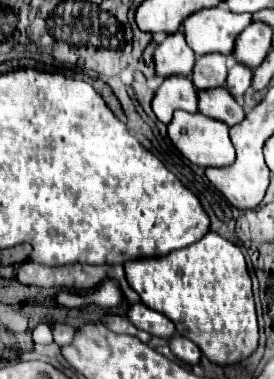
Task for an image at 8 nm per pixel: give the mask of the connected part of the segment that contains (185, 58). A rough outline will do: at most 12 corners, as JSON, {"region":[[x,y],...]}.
{"region":[[183,32],[167,36],[153,52],[155,74],[189,76],[193,50]]}

